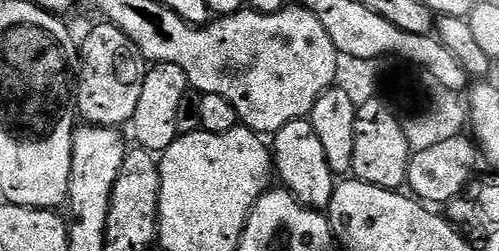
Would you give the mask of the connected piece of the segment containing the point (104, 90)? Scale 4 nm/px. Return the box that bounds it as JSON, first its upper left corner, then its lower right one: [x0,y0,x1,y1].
[76,21,149,129]

